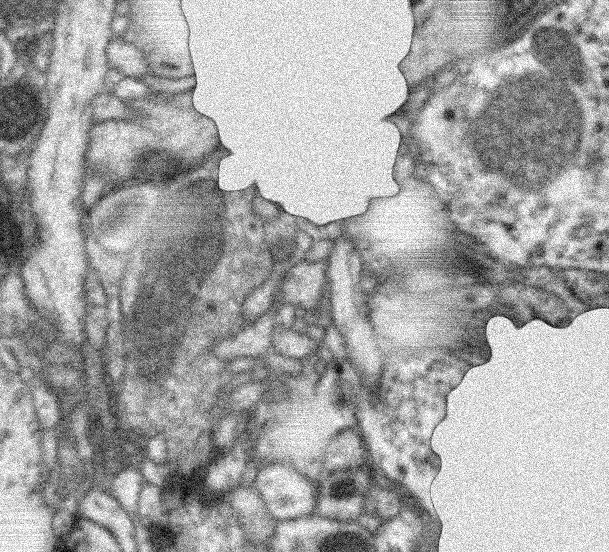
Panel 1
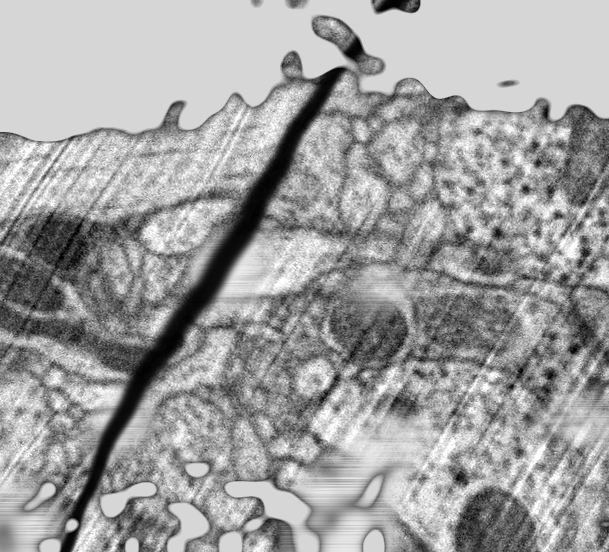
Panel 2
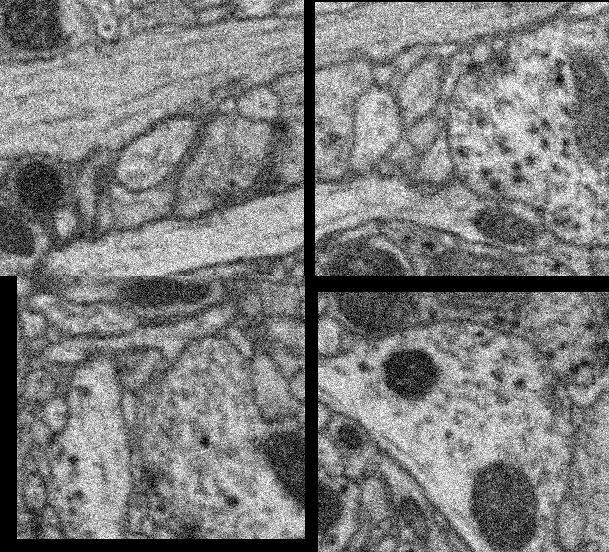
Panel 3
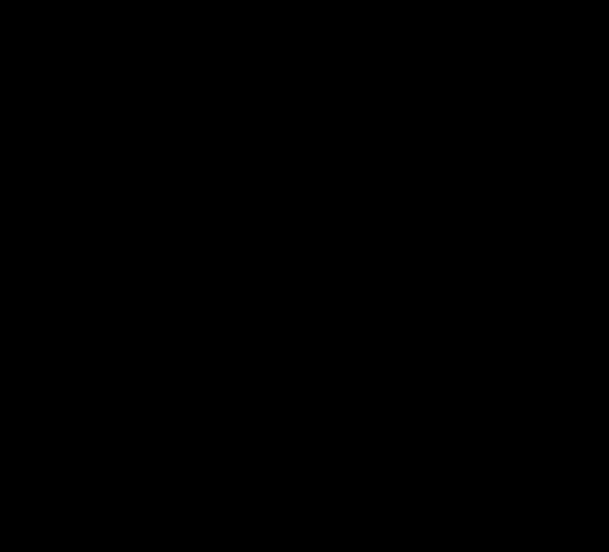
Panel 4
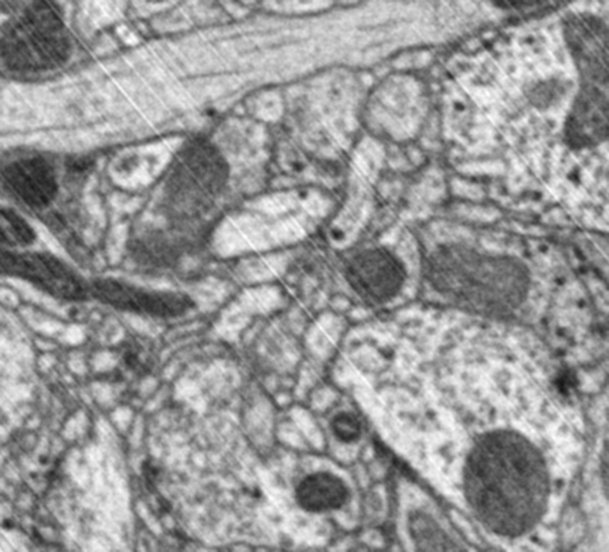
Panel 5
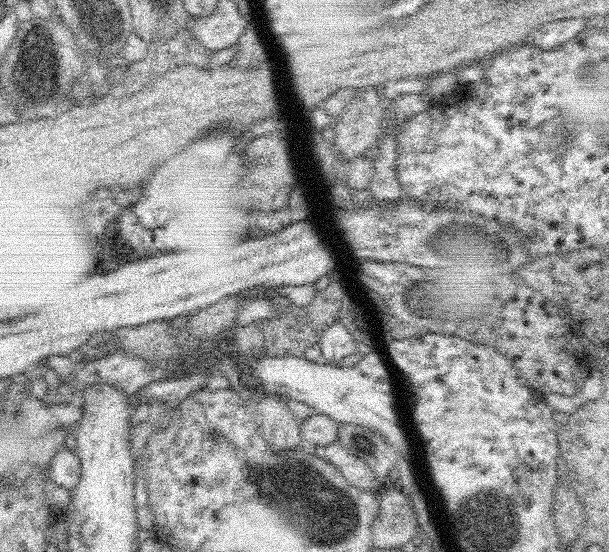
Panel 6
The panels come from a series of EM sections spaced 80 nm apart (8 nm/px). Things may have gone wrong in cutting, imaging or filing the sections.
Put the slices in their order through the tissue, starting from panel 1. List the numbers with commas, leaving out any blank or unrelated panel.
1, 5, 2, 3, 6

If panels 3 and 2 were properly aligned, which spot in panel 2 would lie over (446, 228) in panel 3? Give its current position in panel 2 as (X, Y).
(442, 270)

